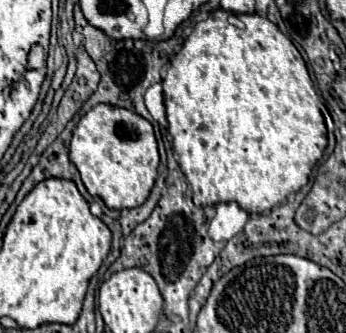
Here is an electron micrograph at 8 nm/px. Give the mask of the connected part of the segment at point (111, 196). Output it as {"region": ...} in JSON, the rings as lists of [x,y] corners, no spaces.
{"region":[[[98,104],[82,116],[70,142],[70,160],[78,168],[88,194],[102,198],[114,210],[142,206],[160,164],[152,124],[136,112],[108,104]]]}

